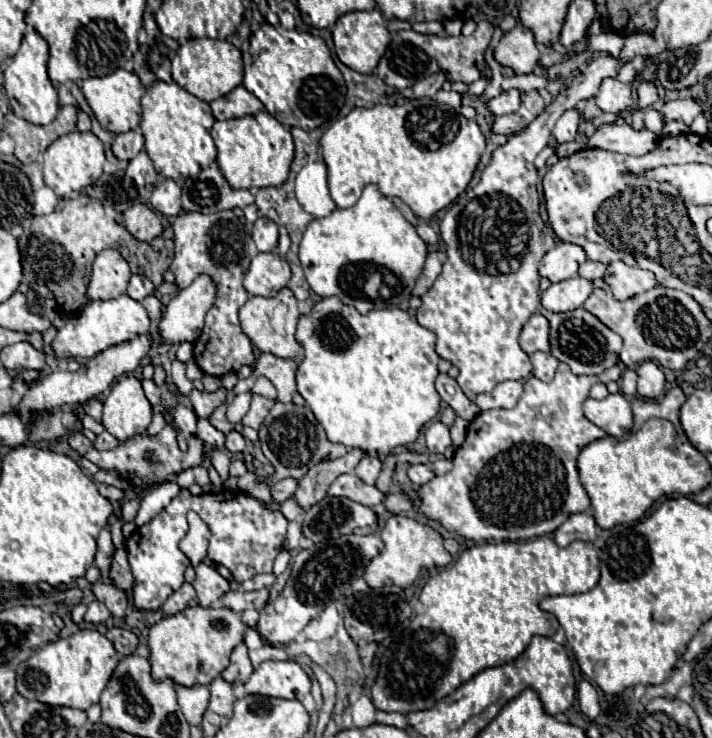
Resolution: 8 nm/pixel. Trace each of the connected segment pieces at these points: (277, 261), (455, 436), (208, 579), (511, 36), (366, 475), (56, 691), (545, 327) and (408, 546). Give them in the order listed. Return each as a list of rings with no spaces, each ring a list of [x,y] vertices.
[[[259,253],[253,257],[249,271],[245,273],[245,289],[251,295],[275,297],[291,279],[289,263],[275,253]]]
[[[456,416],[455,423],[451,425],[451,439],[455,449],[458,449],[465,441],[465,429],[467,429],[467,421]]]
[[[199,563],[195,567],[195,581],[193,587],[197,591],[197,599],[201,607],[211,607],[211,597],[223,597],[223,593],[229,591],[229,581],[221,577],[213,567]]]
[[[515,25],[501,37],[499,45],[493,51],[493,57],[499,65],[513,69],[515,75],[521,75],[535,69],[539,61],[539,47],[527,27]]]
[[[365,455],[365,457],[359,461],[359,465],[355,467],[357,477],[363,479],[367,485],[375,485],[375,481],[377,481],[377,477],[379,477],[381,471],[383,471],[383,463],[381,463],[381,459],[375,457],[375,455]]]
[[[77,631],[67,639],[57,639],[41,649],[37,649],[27,661],[19,663],[17,669],[17,691],[27,697],[47,705],[63,705],[87,711],[95,705],[105,689],[113,669],[119,663],[119,655],[113,643],[97,631]]]
[[[533,315],[519,333],[521,349],[531,355],[535,351],[549,351],[549,321],[543,315]]]
[[[393,515],[387,519],[385,527],[381,529],[381,539],[385,543],[385,551],[375,557],[367,569],[365,569],[365,581],[369,587],[385,587],[385,585],[397,585],[401,589],[407,589],[417,579],[419,571],[423,567],[445,567],[451,563],[451,555],[443,547],[443,537],[429,525],[417,523],[415,519]]]

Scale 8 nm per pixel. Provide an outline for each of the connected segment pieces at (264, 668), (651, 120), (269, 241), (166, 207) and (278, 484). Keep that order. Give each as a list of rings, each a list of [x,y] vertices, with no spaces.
[[[293,659],[265,661],[249,677],[249,681],[245,683],[245,691],[303,701],[305,695],[311,693],[311,681],[303,667]]]
[[[647,109],[645,111],[645,127],[647,129],[651,129],[655,135],[661,135],[663,125],[665,125],[665,119],[663,119],[661,111],[657,111],[657,109]]]
[[[257,219],[253,225],[253,233],[251,233],[255,245],[259,251],[275,251],[277,247],[277,225],[271,219]]]
[[[163,179],[151,195],[151,205],[157,213],[165,215],[165,217],[173,217],[179,215],[181,209],[181,189],[173,179]]]
[[[281,479],[281,481],[275,481],[271,485],[271,495],[275,501],[287,501],[291,495],[295,495],[295,489],[299,487],[299,481],[297,479]]]

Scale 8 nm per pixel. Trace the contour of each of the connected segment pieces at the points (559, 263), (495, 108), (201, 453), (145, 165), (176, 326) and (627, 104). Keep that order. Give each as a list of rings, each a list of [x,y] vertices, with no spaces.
[[[559,243],[553,247],[539,265],[539,275],[551,283],[559,283],[577,275],[579,265],[587,259],[585,251],[573,243]]]
[[[511,89],[507,93],[501,93],[493,99],[487,101],[487,109],[493,113],[493,115],[507,115],[507,113],[513,113],[519,109],[519,91],[517,89]]]
[[[191,437],[187,443],[189,443],[189,449],[187,449],[189,467],[201,465],[201,461],[203,461],[203,457],[205,457],[205,449],[203,449],[203,443],[201,443],[197,437]]]
[[[141,151],[135,159],[129,161],[127,165],[127,175],[133,180],[136,186],[155,185],[157,181],[157,171],[153,167],[153,161],[149,159],[149,155],[145,151]]]
[[[199,275],[189,287],[173,297],[159,321],[163,345],[195,341],[203,329],[203,319],[215,301],[215,285],[207,275]]]
[[[605,79],[601,83],[601,91],[595,99],[597,99],[597,107],[601,111],[613,113],[613,115],[621,115],[625,111],[631,111],[635,105],[629,85],[619,83],[617,79]]]

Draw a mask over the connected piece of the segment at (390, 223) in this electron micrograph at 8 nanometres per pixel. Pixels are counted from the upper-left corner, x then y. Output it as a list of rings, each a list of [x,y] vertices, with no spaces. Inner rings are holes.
[[[367,185],[361,199],[349,209],[335,209],[329,217],[313,219],[303,233],[299,259],[309,287],[319,297],[335,295],[345,305],[369,313],[383,307],[401,307],[411,299],[411,291],[425,267],[427,245],[415,227],[401,215],[377,185]],[[379,273],[377,297],[367,295],[367,281]]]

